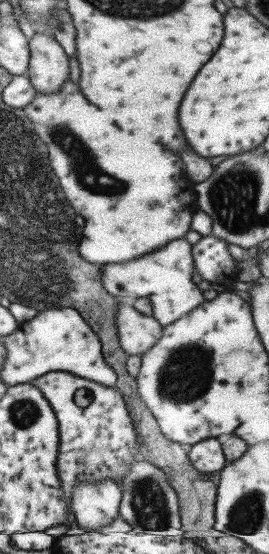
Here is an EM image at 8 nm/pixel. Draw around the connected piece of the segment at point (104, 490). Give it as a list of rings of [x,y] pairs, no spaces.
[[[80,483],[73,487],[69,509],[75,517],[74,527],[86,532],[105,531],[114,517],[119,517],[121,490],[117,483]]]

